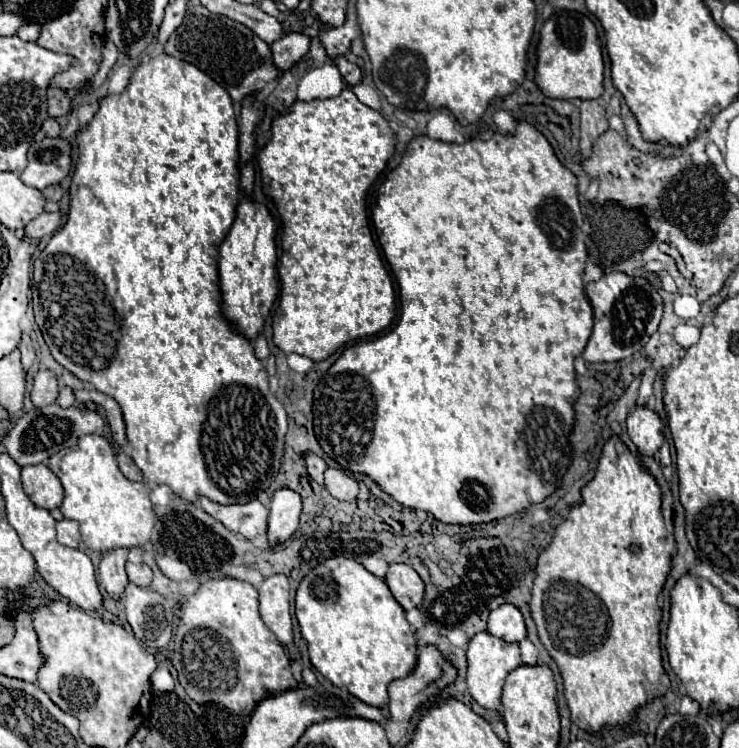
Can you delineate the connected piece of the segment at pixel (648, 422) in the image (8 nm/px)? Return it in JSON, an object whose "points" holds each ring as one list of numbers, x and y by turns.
{"points":[[636,406,628,414,626,426,628,426,628,436,636,444,638,452,648,454,648,456,658,452,664,440,664,434,662,434,664,424,654,410,646,406]]}

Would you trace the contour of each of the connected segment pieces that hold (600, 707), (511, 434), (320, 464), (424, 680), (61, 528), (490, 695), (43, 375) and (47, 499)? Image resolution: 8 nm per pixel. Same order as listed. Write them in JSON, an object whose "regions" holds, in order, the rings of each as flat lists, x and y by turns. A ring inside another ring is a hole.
{"regions":[[[616,434,602,446,602,454,600,454,600,460,598,460,596,474,580,490,580,494,582,494,582,502,578,506,570,508,568,518,556,528,556,532,552,536,552,542,540,552,538,560,536,560,536,578,534,578,534,588,532,588,530,610,532,610,532,618,536,622,536,628,538,628,540,642,544,644,544,648,548,650,548,654,554,658,554,662,560,668,560,674,562,674,562,680,564,680,564,698,568,702,572,722,576,726,584,728,586,732,598,732,602,726,628,724,632,720,632,712,638,706,650,702,654,696,660,696,670,688,670,680,668,680,668,676,662,668,662,652,660,652,662,610,658,606,658,594,662,592,662,588,666,584,666,578,670,574,670,560,672,560,672,554,676,550,676,542,674,542,674,536,664,526,664,518,662,518,662,512,660,512,662,490,660,490,656,478,642,466,642,462,626,448,626,444]],[[516,120,514,134,494,132,490,140,468,140,464,144,448,144,418,136,406,144,406,154,400,164,386,176,378,188,378,208,372,212,372,222,384,250,384,256,398,280,400,290,400,322,378,338,368,338,348,346,342,356,330,366,314,388,314,432,322,450,340,462,350,472,368,474,384,492,408,508,430,512,436,520,446,524,482,524,500,520,510,514,520,514,528,506,542,502,556,488,570,466,568,434,574,424,572,404,578,398,574,384,574,360,582,354,592,334,592,308,584,296,584,264,586,264,586,236,580,230,584,216,578,202,578,180,566,170,554,154,550,142,528,122],[536,406,548,410,550,422,550,456,544,456,544,442,538,442,538,456,530,456,532,448,522,438,528,416],[370,432,370,442,360,448,360,436]],[[306,452,306,454,302,454,302,458,304,458,304,462,306,462,308,474,310,474,318,484,322,484,322,482,324,482,322,472,326,470,326,462,324,462,320,456,316,456,314,452]],[[424,646,424,648,418,650,418,662,416,662,414,670,406,678,398,678,388,686,388,696,390,696,388,718,390,720,408,722,416,710,420,710,422,706,432,706,434,696,436,696,436,702,438,702,438,696,440,696,442,688,448,686,450,682,454,682,454,678,456,678,456,668,452,664,444,662,444,668,438,668,440,660,444,660,444,658,434,646]],[[74,520,56,522,56,532,58,532,58,542,60,544,64,544,68,548,78,548,78,544,80,544,78,522,74,522]],[[490,632,474,634,468,644,468,676,466,676,472,698,488,710,500,710,500,694,504,680,518,666,520,666,520,652,516,642,504,642,500,638,494,638]],[[40,370,34,376,34,386,32,386,32,404,36,408,48,406,58,398,58,380,50,370]],[[44,464,24,466,22,468,22,486,34,506,52,510,62,504,62,498,64,498,62,484,56,478,56,474]]]}

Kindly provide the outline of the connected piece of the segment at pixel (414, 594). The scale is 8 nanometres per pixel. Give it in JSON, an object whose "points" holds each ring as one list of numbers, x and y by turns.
{"points":[[390,564,384,582,388,584,392,596,396,598,396,602,404,608,416,608,422,602,424,596,424,582,420,580,420,576,416,574,416,570,408,564]]}

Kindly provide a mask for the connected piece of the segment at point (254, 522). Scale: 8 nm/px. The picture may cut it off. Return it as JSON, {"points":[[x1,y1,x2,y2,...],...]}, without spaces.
{"points":[[200,498,198,504,216,520,220,520,228,530,242,534,246,540,254,540,260,534,266,534,266,518,268,508,258,502,246,502,246,504,232,504,232,506,220,506,218,502,212,502,210,498]]}

